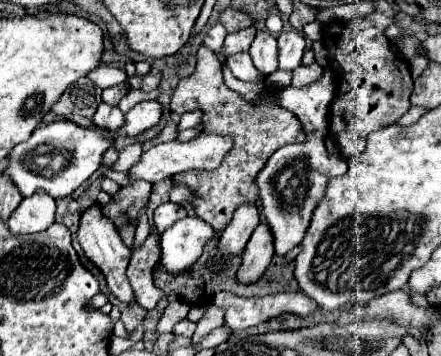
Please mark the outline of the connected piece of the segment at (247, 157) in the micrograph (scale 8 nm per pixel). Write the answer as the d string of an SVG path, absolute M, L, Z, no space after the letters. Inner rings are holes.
M202 44L196 52L196 72L176 86L170 108L172 112L186 114L200 110L200 132L212 132L230 136L236 148L232 148L226 156L220 168L216 170L188 170L184 174L176 174L172 180L178 184L186 184L196 192L196 214L204 218L216 232L222 232L236 212L236 206L240 202L256 202L258 200L258 188L254 184L256 174L264 168L266 160L282 146L292 142L304 142L304 130L300 126L300 120L286 108L278 104L278 96L274 90L270 90L264 98L258 102L246 100L242 94L230 90L222 80L222 64L216 60L216 54Z

